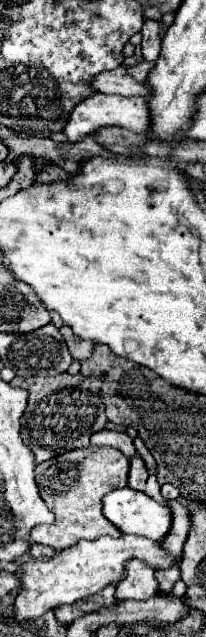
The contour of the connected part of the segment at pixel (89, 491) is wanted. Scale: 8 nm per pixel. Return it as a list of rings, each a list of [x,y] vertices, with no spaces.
[[[89,446],[65,452],[35,468],[35,482],[47,508],[55,514],[55,524],[35,526],[31,530],[31,542],[51,546],[53,550],[65,550],[79,540],[95,540],[99,536],[119,538],[121,532],[103,516],[101,500],[111,490],[127,486],[129,458],[109,446]]]

